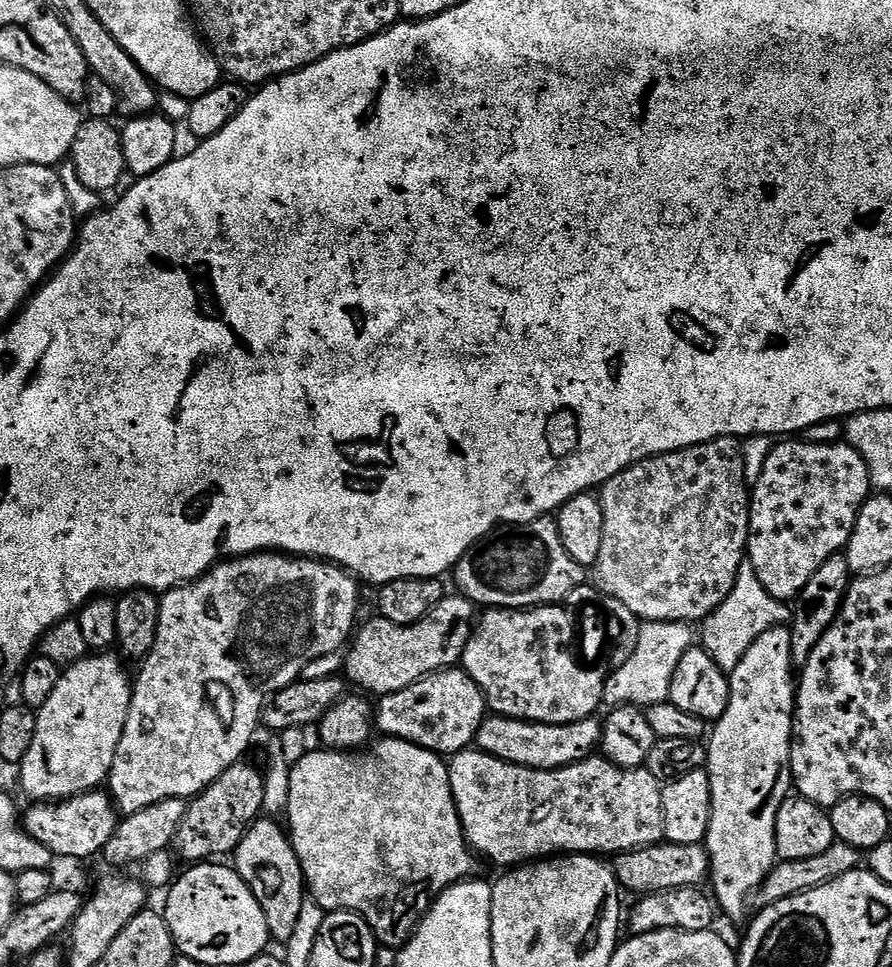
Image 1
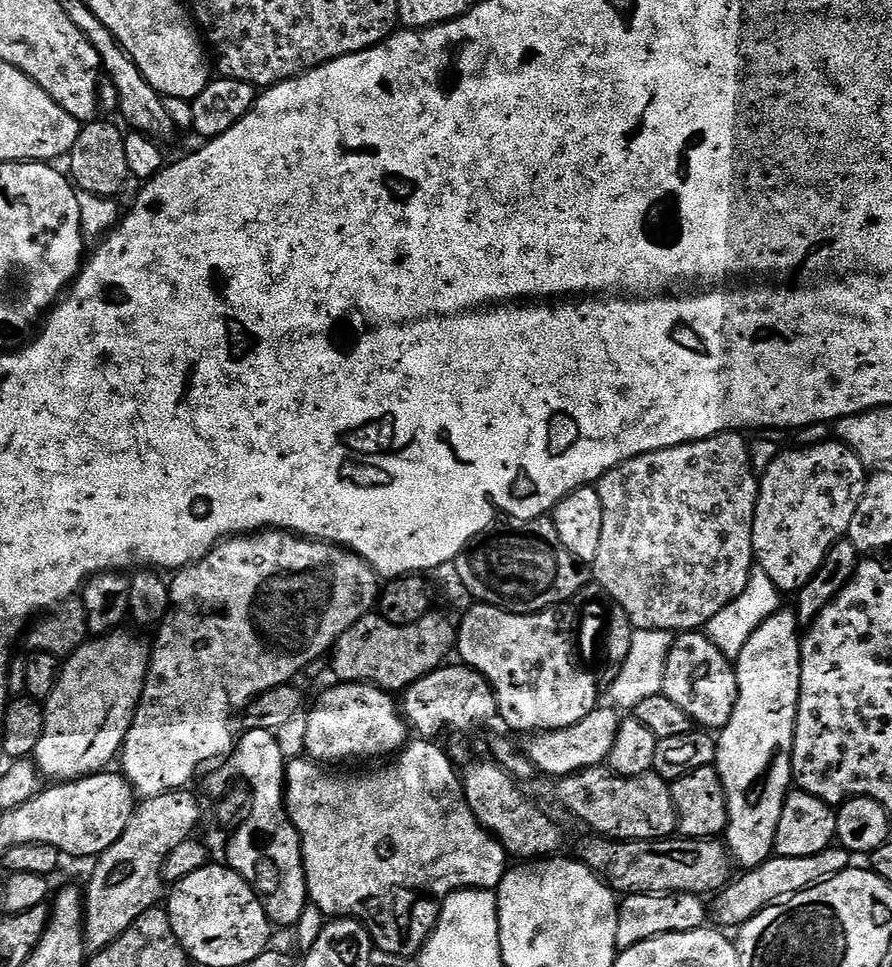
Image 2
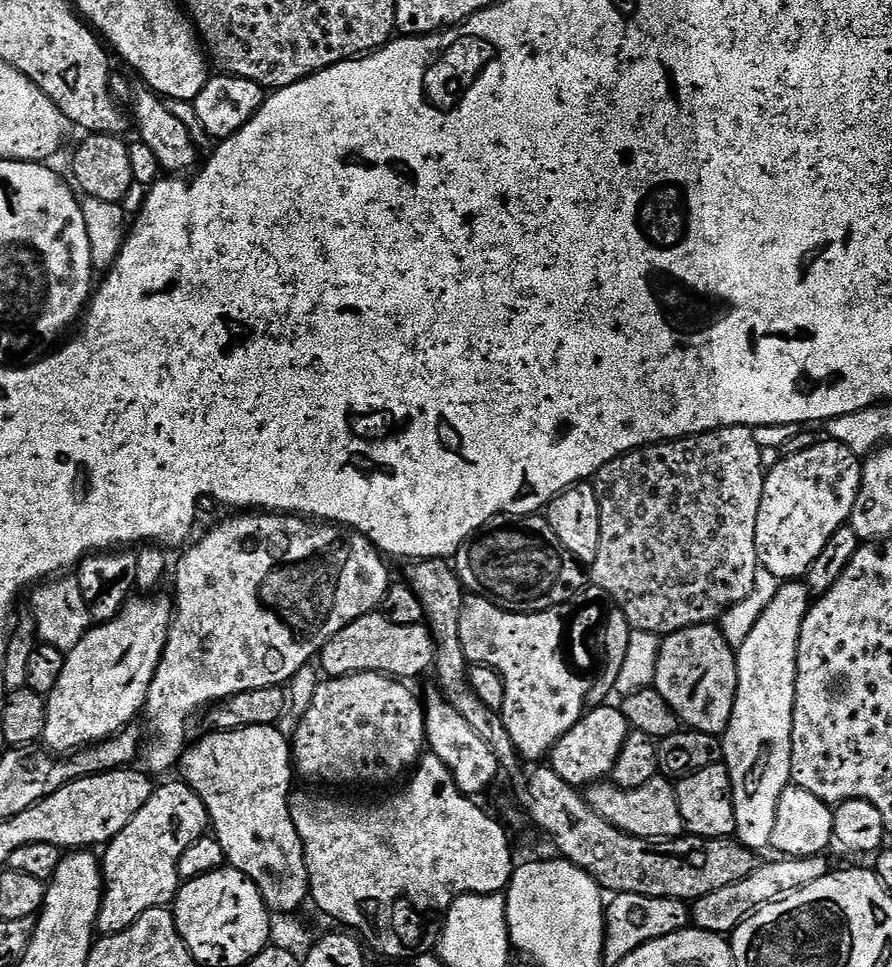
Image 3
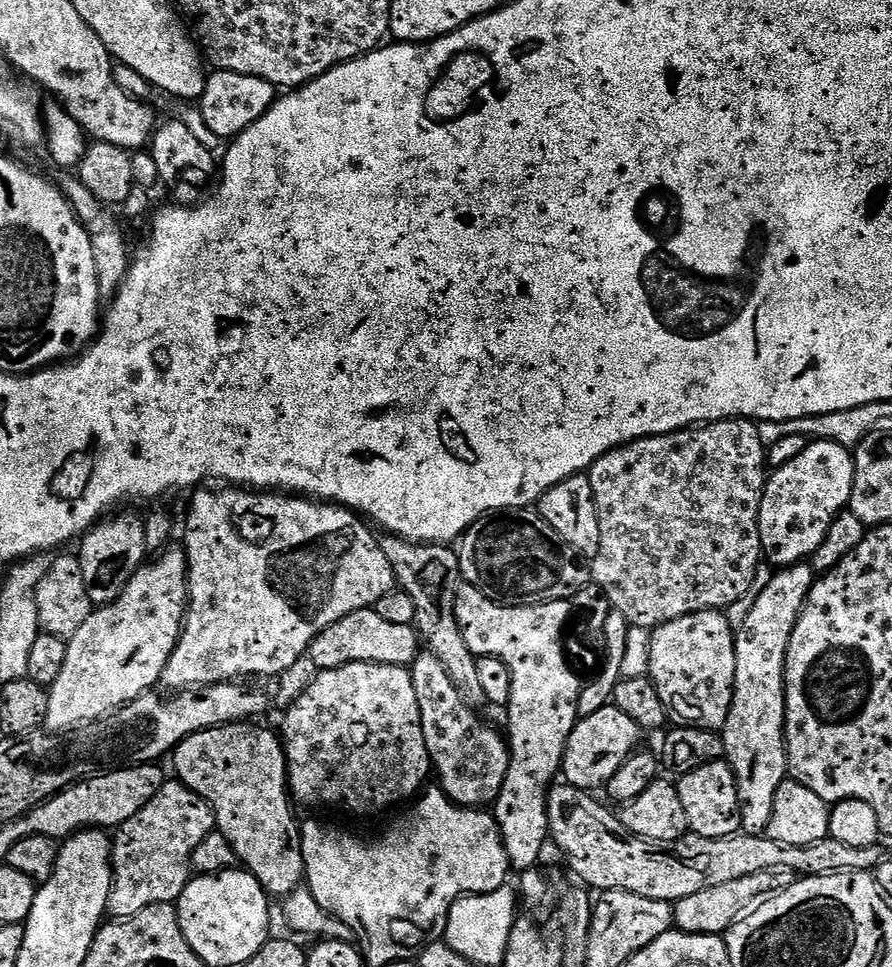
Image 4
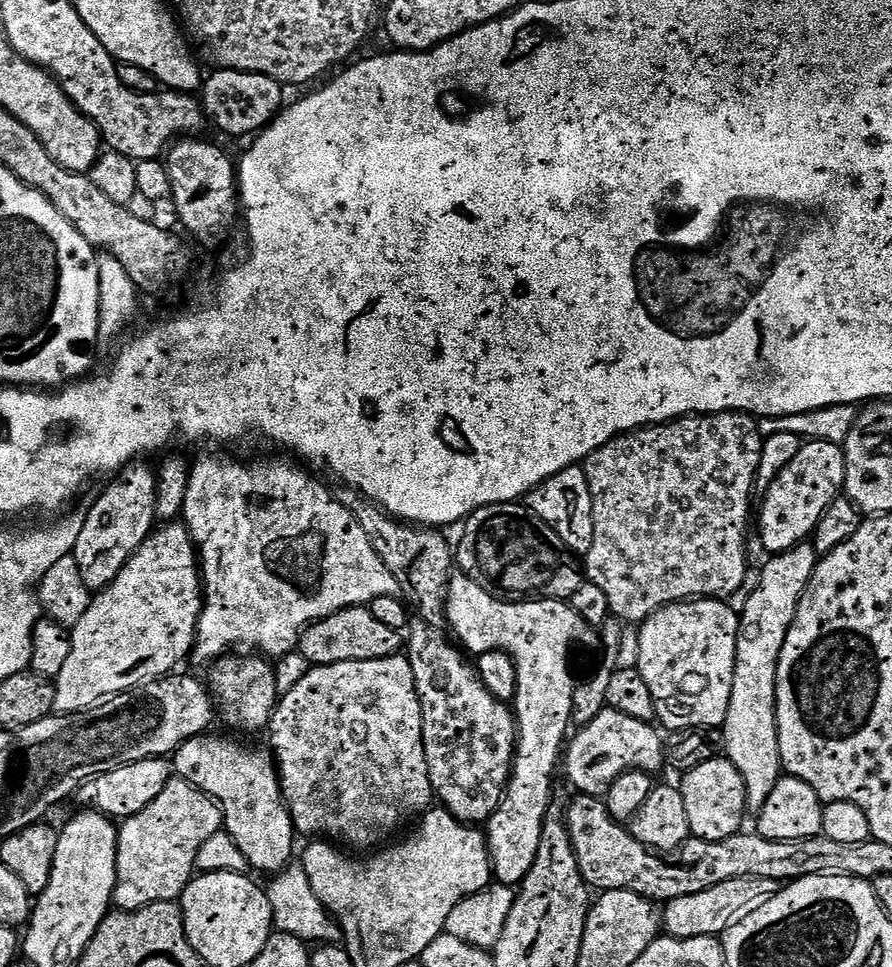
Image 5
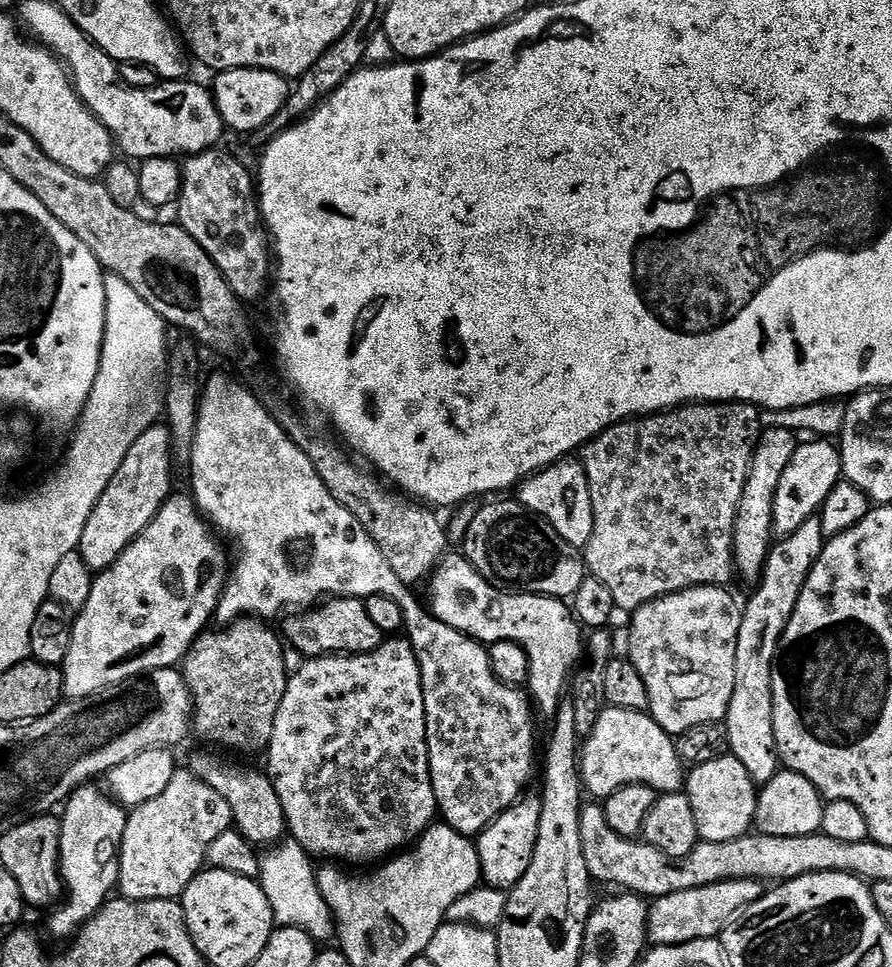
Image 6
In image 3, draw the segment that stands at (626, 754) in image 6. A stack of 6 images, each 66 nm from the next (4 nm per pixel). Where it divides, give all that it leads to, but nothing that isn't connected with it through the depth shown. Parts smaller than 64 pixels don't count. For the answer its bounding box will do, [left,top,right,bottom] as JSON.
[550,706,630,790]

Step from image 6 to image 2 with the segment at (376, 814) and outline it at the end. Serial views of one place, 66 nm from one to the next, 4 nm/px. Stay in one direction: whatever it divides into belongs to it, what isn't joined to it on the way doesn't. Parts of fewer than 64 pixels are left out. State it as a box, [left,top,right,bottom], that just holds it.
[305,682,410,766]

